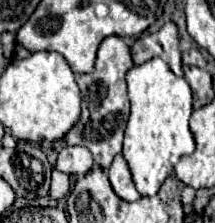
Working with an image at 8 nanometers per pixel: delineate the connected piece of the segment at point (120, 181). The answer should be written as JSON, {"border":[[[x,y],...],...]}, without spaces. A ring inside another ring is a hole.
{"border":[[[117,154],[111,168],[109,168],[109,180],[111,180],[111,186],[115,190],[115,194],[119,198],[123,198],[125,202],[135,202],[141,198],[141,194],[137,192],[133,180],[131,180],[131,172],[127,168],[127,162],[123,158],[123,154]]]}

